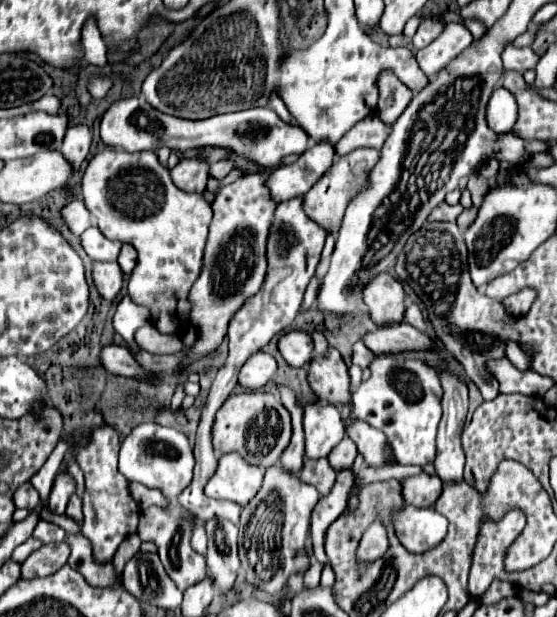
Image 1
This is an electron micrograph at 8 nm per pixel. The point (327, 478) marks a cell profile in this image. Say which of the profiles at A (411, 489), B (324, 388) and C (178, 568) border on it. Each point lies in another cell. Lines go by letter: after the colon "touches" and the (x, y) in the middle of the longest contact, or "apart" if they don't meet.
A: apart
B: apart
C: apart

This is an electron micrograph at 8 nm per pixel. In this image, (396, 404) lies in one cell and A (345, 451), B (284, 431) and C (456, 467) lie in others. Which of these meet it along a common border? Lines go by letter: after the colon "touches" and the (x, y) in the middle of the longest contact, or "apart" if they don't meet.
A: apart
B: apart
C: touches (440, 419)

